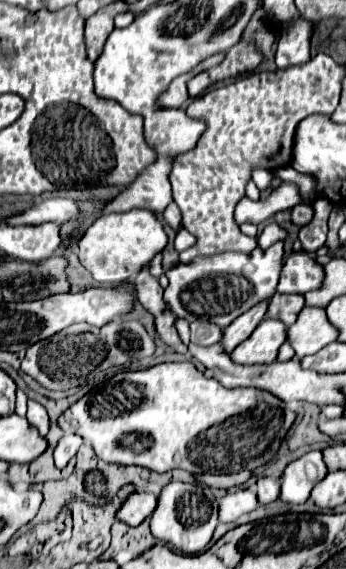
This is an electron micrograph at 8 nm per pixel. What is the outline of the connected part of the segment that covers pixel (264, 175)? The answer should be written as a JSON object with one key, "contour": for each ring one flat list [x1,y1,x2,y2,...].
{"contour":[[258,168,258,170,254,170,254,174,252,174,252,180,254,180,254,184,256,184,260,190,264,190,264,188,270,184,270,180,272,180,272,174,270,174,268,170,264,170,264,168]]}

